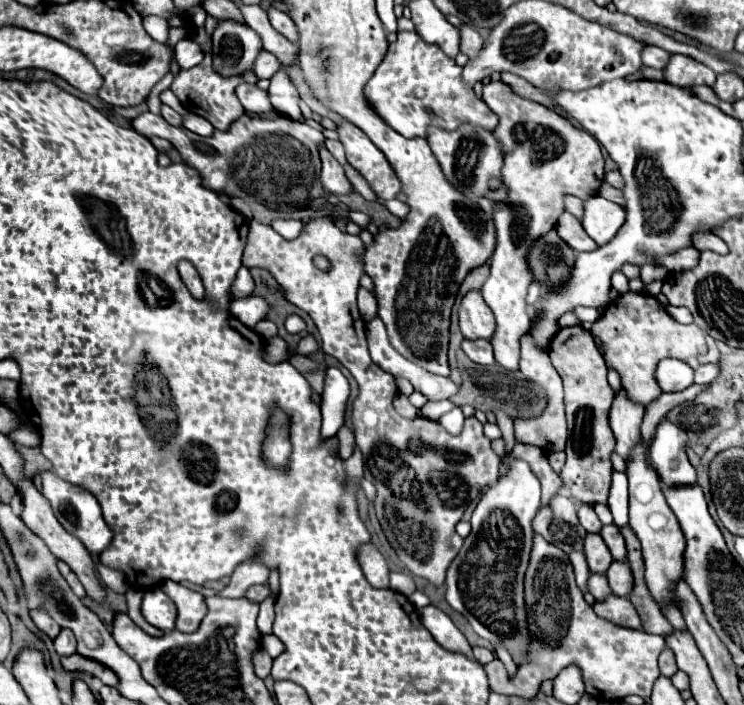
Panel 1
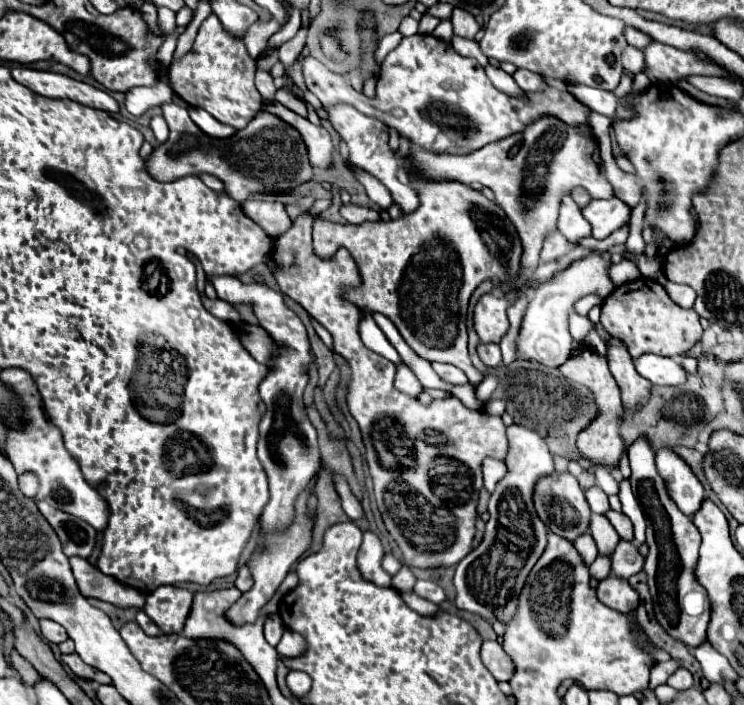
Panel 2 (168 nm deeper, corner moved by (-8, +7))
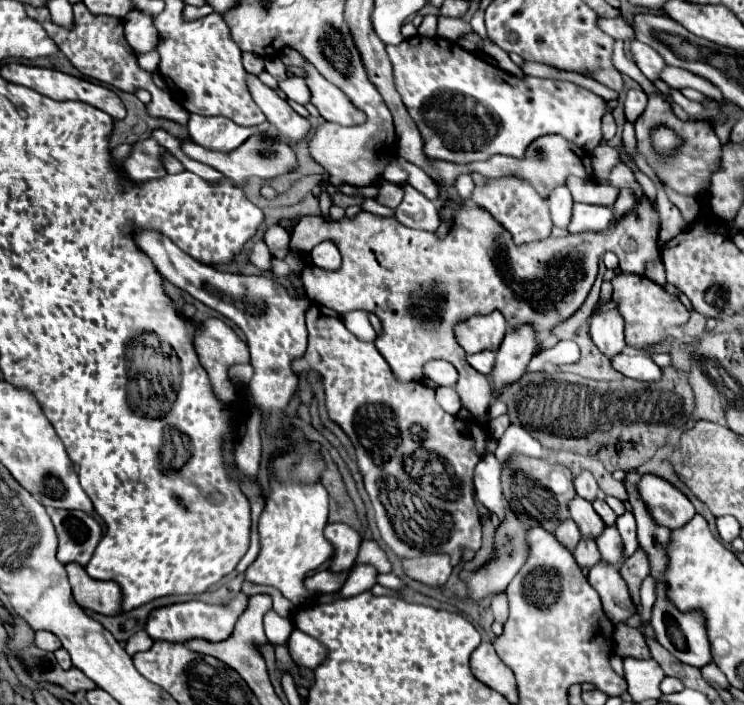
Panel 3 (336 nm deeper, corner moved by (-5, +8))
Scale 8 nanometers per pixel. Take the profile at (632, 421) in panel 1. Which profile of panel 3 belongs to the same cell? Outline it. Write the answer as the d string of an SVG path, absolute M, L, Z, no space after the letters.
M609 297L597 303L591 317L591 339L601 353L605 353L607 357L613 357L615 353L621 353L627 347L623 329L625 329L623 317L617 309L615 299Z

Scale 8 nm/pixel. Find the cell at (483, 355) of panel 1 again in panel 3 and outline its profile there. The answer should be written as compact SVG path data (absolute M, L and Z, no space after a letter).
M483 351L483 353L477 353L477 355L467 355L467 363L473 369L477 369L479 373L489 375L491 369L493 369L493 363L495 363L495 353L493 351Z

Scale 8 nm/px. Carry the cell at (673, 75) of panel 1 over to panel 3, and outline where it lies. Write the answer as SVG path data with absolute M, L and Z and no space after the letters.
M631 41L631 55L635 59L635 63L639 65L639 69L643 71L643 75L647 79L657 79L661 69L665 67L663 57L659 57L659 53L655 49L651 49L649 45L641 43L641 41Z

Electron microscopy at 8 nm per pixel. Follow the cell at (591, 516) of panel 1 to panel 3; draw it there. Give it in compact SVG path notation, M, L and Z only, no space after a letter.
M581 471L579 475L575 475L573 485L575 485L575 493L587 501L593 501L599 495L597 481L589 471Z

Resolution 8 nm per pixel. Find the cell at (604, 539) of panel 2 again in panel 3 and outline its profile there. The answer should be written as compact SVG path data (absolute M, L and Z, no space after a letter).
M575 497L573 501L569 501L569 513L583 537L593 539L595 535L599 535L599 529L603 529L605 525L603 521L599 521L599 515L591 509L591 503L583 501L581 497Z

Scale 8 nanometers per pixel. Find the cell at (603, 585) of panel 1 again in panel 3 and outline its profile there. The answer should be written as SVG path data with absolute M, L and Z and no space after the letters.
M583 537L577 547L573 549L573 557L577 561L579 567L591 567L595 563L599 563L599 551L595 549L595 541L589 537Z

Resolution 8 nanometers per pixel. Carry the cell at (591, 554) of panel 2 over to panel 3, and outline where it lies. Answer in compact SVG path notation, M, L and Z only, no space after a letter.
M571 519L563 521L563 523L555 529L555 533L553 533L553 535L555 535L555 537L557 537L557 541L559 541L563 547L567 547L569 551L571 551L571 549L575 549L575 541L579 541L579 537L581 537L581 533L579 533L577 525L575 525Z

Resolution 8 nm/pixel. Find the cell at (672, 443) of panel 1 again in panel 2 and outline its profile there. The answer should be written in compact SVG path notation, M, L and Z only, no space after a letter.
M662 446L656 452L656 466L676 506L692 518L704 498L704 488L692 468L672 450L672 446Z

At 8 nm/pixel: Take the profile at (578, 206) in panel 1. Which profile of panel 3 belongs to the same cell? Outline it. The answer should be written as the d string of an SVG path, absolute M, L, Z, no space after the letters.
M575 175L567 177L567 187L573 195L573 201L577 201L577 203L593 203L593 205L613 207L615 199L619 195L619 189L613 187L609 181L579 179Z

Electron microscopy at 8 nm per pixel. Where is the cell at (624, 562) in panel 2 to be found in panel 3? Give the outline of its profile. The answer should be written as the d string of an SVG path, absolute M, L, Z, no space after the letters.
M605 527L599 537L595 537L601 559L609 565L619 565L619 533L615 527Z

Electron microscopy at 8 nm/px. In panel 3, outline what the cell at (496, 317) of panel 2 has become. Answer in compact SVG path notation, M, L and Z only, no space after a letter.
M489 313L489 315L475 315L457 325L455 339L465 349L467 355L479 353L479 351L497 351L507 331L507 321L501 313Z

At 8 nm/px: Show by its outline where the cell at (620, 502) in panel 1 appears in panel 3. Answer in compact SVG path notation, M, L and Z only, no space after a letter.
M625 513L625 515L621 515L619 519L617 519L617 523L615 523L615 527L617 527L617 531L619 531L619 535L621 535L621 539L623 539L623 555L625 557L631 557L635 551L637 551L637 533L635 533L635 529L637 529L637 525L635 525L635 517L633 517L633 513Z

